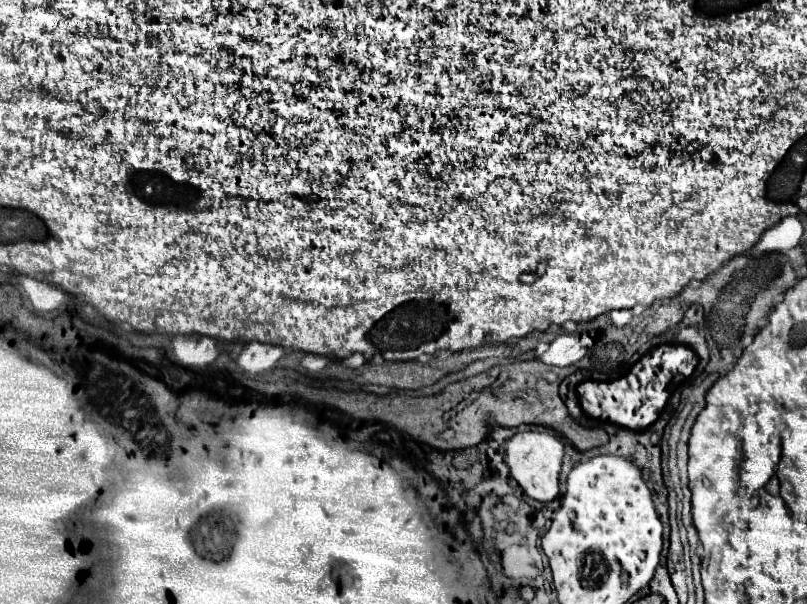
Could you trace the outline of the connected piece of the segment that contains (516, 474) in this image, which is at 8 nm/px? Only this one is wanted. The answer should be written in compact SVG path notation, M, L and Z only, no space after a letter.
M517 432L505 442L505 464L523 492L539 502L551 502L559 494L559 470L563 462L565 440L551 432Z

